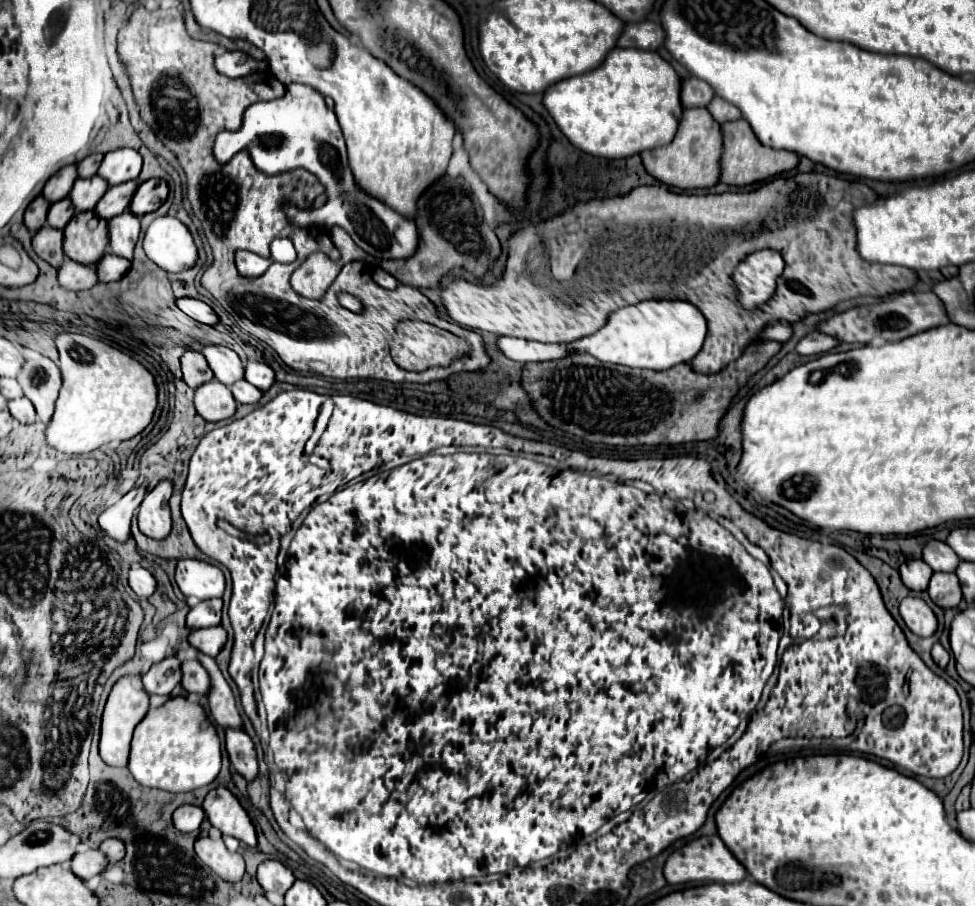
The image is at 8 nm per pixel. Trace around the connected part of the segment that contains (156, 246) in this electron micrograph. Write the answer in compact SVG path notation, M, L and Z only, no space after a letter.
M170 215L158 217L150 223L142 247L146 255L168 273L190 269L198 257L190 231Z

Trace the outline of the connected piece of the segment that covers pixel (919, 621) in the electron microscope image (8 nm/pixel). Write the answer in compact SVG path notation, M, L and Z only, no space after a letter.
M904 597L900 601L900 615L908 629L920 637L930 637L938 627L932 609L920 597Z

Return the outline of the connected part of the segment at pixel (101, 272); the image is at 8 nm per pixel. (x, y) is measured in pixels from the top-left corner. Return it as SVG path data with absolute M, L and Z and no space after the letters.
M104 255L98 263L98 281L100 283L112 283L120 281L130 269L130 261L116 257L116 255Z

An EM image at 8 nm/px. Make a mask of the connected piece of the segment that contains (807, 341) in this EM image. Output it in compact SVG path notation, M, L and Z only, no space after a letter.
M812 331L812 333L808 333L806 337L800 339L800 343L796 345L796 353L800 353L800 355L818 355L818 353L830 351L836 345L838 343L832 337L820 335L818 331Z

